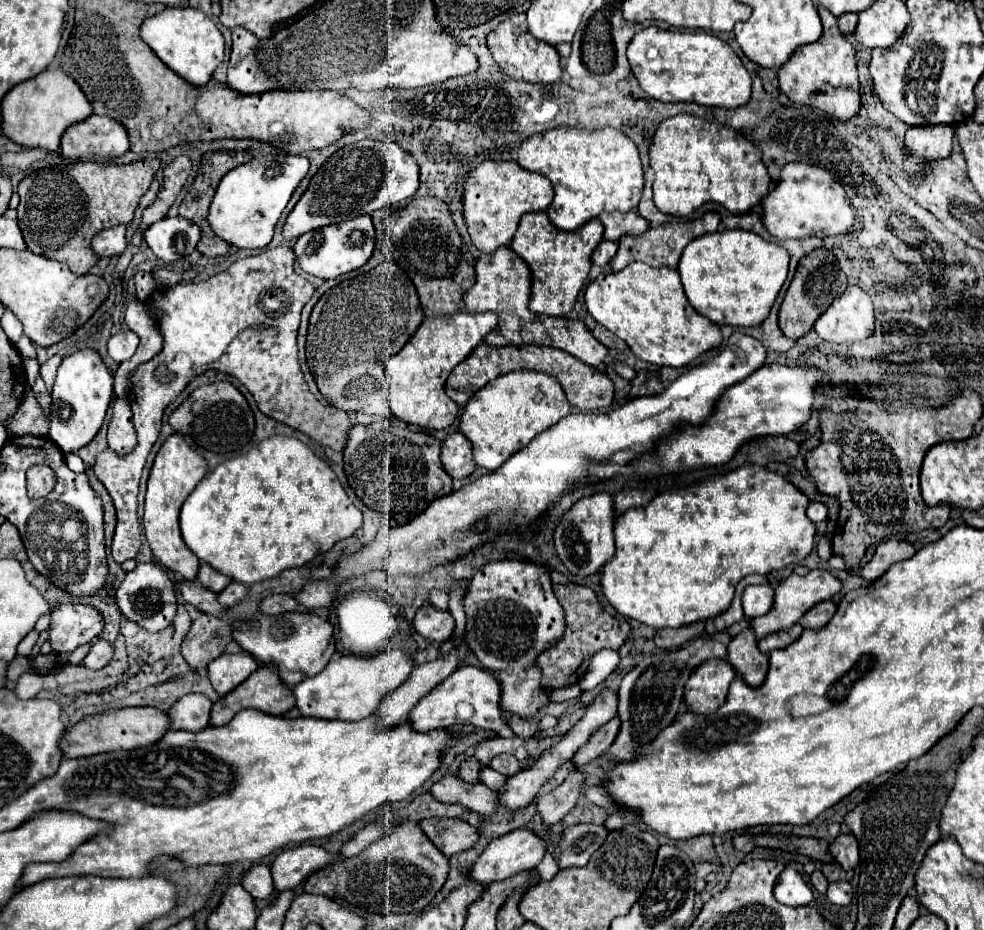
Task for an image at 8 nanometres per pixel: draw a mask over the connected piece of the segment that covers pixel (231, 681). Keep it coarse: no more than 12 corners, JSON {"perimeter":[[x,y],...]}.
{"perimeter":[[225,653],[207,669],[213,689],[225,697],[259,663],[247,653]]}

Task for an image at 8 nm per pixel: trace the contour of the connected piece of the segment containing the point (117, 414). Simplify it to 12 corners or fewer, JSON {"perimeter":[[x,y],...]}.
{"perimeter":[[117,399],[109,449],[127,455],[137,445],[129,401]]}

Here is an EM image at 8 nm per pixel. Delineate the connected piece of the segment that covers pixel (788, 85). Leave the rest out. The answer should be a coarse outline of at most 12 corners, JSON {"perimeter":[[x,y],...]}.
{"perimeter":[[823,5],[823,37],[779,71],[791,101],[845,123],[861,111],[855,49]]}

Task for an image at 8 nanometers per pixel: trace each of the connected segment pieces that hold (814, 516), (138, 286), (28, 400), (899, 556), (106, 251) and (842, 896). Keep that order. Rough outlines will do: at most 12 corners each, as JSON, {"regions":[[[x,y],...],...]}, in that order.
{"regions":[[[811,501],[807,517],[813,523],[827,519],[827,507],[819,501]],[[138,271],[133,277],[136,297],[147,300],[156,289],[152,273]],[[31,389],[7,425],[9,435],[47,435]],[[883,541],[861,569],[869,583],[915,553],[909,541]],[[115,225],[93,237],[97,257],[121,255],[127,227]],[[849,881],[829,883],[827,899],[835,905],[851,903]]]}

